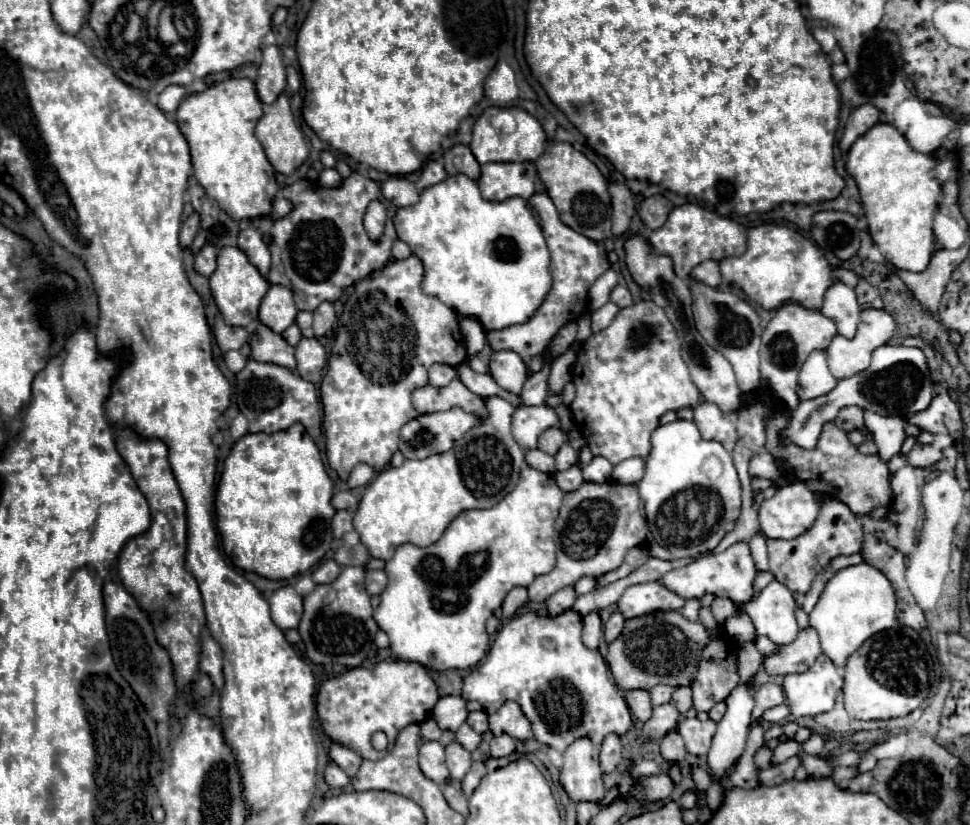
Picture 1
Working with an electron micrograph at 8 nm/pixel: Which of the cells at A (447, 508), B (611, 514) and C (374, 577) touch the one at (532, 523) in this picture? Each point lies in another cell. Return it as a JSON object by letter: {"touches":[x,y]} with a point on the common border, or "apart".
{"A":{"touches":[454,518]},"B":{"touches":[555,544]},"C":{"touches":[387,581]}}

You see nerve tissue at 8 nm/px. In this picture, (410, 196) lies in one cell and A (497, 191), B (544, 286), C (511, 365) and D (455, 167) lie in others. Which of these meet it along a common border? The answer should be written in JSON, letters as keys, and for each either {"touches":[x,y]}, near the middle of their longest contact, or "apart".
{"A":"apart","B":{"touches":[412,204]},"C":"apart","D":"apart"}

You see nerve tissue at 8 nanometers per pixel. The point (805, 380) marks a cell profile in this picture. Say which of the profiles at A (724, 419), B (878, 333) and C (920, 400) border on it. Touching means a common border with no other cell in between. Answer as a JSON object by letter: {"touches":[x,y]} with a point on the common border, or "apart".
{"A":"apart","B":{"touches":[829,367]},"C":{"touches":[821,395]}}

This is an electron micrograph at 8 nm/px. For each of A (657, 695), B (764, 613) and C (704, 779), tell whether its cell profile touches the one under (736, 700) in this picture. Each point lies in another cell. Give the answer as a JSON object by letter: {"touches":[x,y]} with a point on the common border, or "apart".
{"A":"apart","B":"apart","C":{"touches":[709,783]}}

